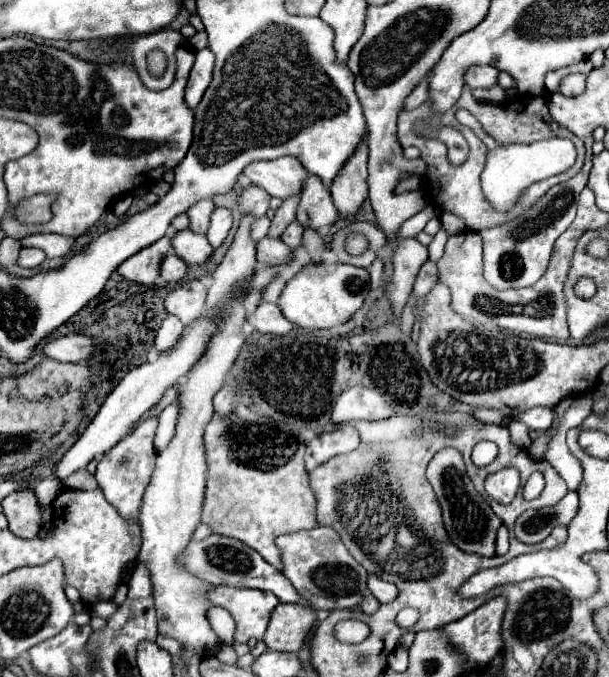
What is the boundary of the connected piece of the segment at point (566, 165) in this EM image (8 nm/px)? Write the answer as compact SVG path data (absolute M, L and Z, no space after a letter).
M461 108L457 112L457 120L461 124L469 126L487 144L488 155L485 168L481 174L481 185L491 206L499 212L509 212L519 202L525 188L529 188L531 184L545 180L545 178L551 178L555 174L561 174L575 164L575 146L570 140L553 137L531 144L514 143L504 146L498 144L489 134L485 134L479 120L471 112L467 112L465 108Z

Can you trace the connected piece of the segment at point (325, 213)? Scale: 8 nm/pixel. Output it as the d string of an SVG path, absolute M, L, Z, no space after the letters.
M309 176L305 180L301 202L297 208L297 220L311 230L321 230L325 226L333 226L337 222L339 214L337 208L331 202L329 190L323 186L321 178Z

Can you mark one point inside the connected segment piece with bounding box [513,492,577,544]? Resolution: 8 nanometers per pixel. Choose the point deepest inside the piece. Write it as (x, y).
(532, 526)

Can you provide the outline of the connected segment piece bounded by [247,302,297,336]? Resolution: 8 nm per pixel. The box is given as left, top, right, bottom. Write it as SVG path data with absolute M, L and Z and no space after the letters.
M269 302L259 304L255 308L255 312L247 316L247 322L253 324L255 330L259 330L259 332L269 332L275 336L285 336L293 328L297 328L297 326L293 326L293 322L289 322L281 314L281 308L277 304L269 304Z

